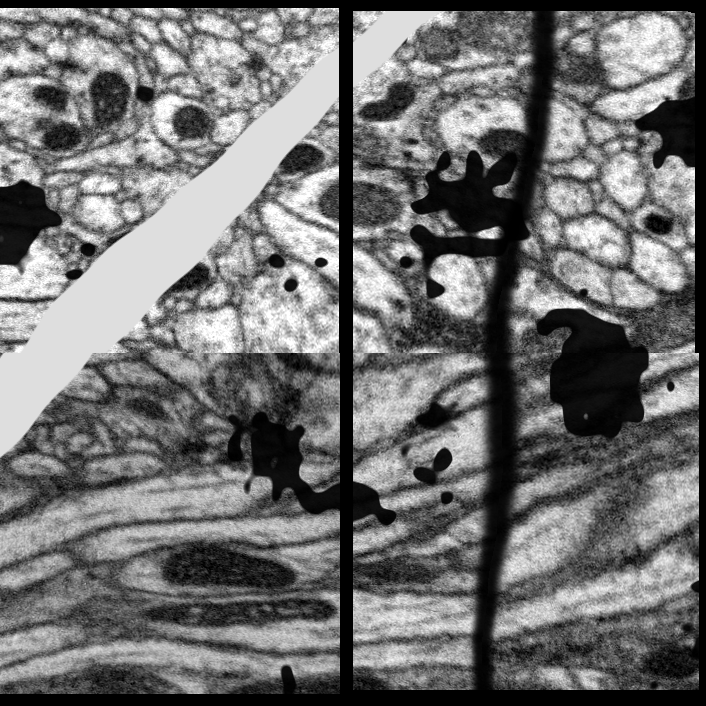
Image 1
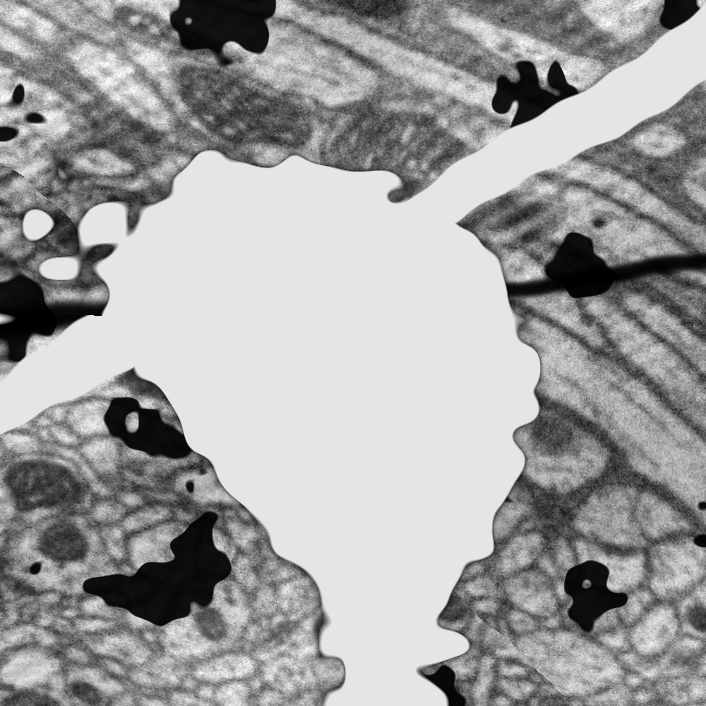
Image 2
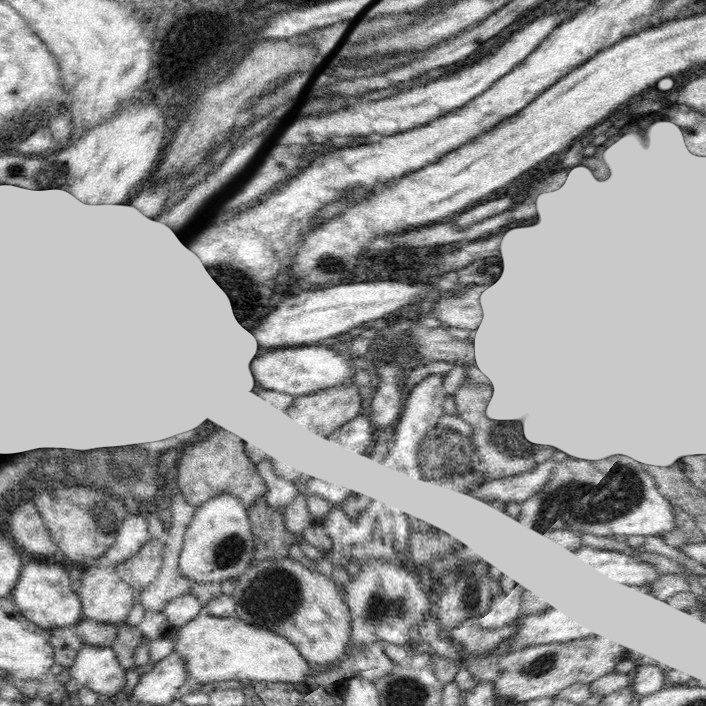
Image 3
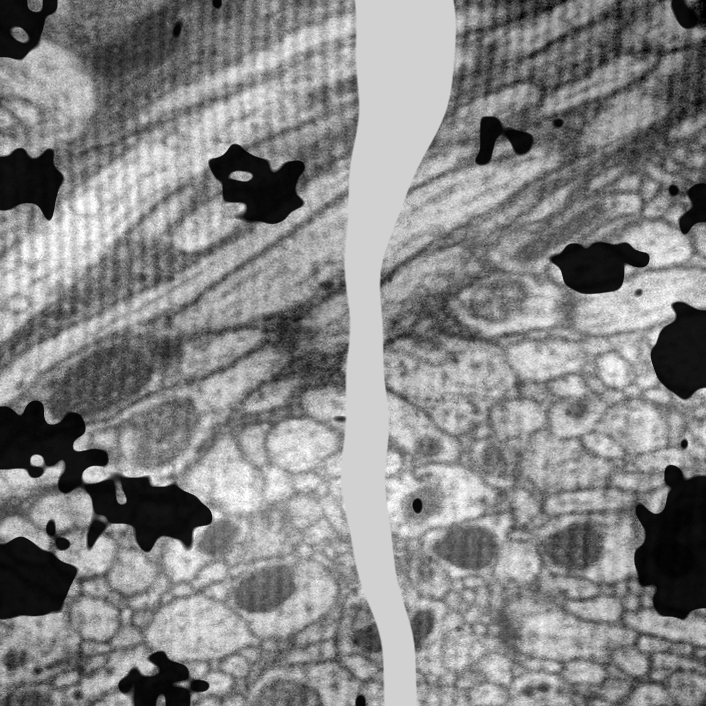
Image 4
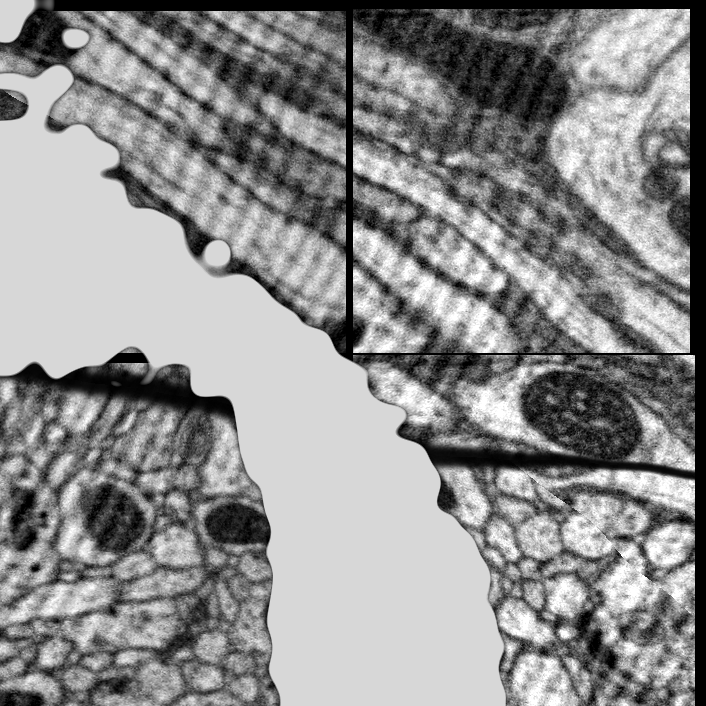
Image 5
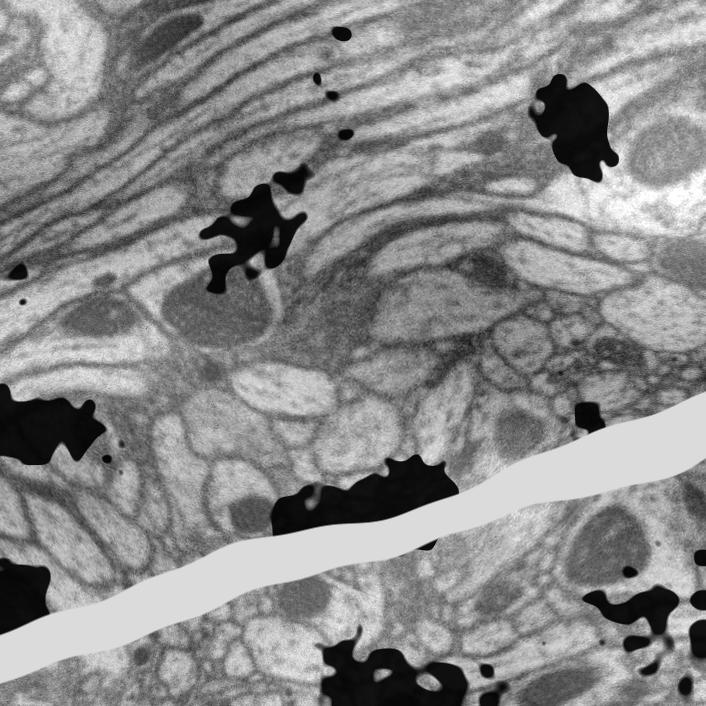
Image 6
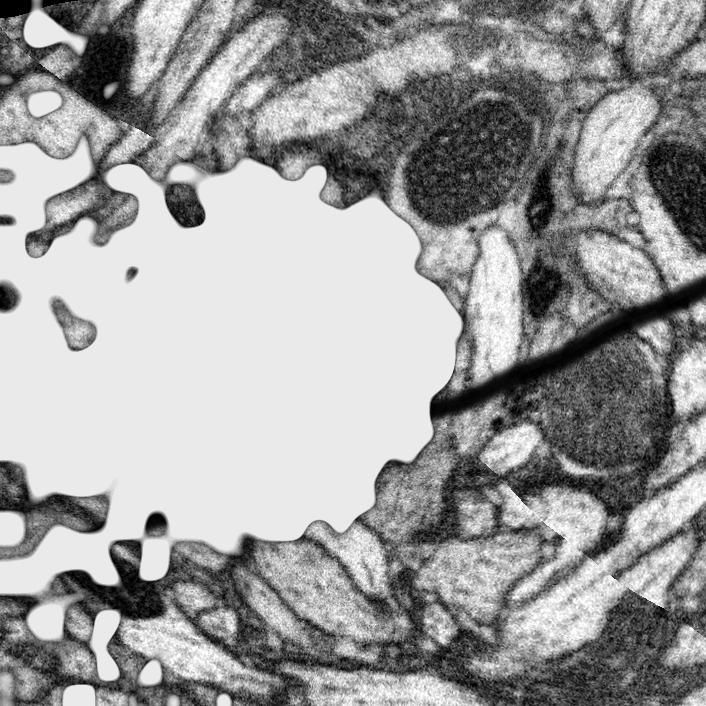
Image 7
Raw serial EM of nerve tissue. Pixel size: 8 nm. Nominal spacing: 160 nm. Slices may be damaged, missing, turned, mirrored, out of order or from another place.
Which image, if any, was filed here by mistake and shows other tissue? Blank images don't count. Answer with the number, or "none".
7

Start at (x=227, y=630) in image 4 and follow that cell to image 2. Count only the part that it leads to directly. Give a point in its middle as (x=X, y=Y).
(x=571, y=665)

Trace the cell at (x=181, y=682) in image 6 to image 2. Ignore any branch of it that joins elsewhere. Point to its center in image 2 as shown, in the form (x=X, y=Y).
(x=653, y=634)

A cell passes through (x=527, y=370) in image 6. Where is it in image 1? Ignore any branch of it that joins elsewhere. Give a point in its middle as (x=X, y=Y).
(x=206, y=334)

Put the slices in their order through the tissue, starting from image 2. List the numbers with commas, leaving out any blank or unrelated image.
2, 1, 4, 5, 3, 6

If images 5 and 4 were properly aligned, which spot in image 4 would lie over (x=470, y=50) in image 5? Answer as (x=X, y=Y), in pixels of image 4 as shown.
(x=172, y=18)

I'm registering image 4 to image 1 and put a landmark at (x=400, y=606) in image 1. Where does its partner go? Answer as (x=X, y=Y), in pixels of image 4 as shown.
(x=256, y=111)

